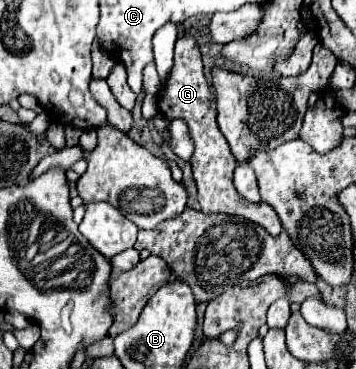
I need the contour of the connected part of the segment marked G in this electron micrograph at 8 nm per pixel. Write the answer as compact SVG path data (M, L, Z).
M183 36L175 44L175 64L169 74L167 84L161 88L161 94L157 98L159 112L165 114L167 118L183 118L189 126L189 138L193 140L193 156L191 156L191 166L193 166L193 176L199 186L199 204L203 212L225 212L231 216L241 216L245 220L251 220L259 226L263 226L271 236L281 234L281 222L277 218L277 212L265 204L251 204L245 202L233 184L233 173L235 170L235 158L229 150L229 144L225 142L225 136L221 134L217 126L217 108L215 108L215 94L203 74L203 62L201 62L201 52L191 36Z

